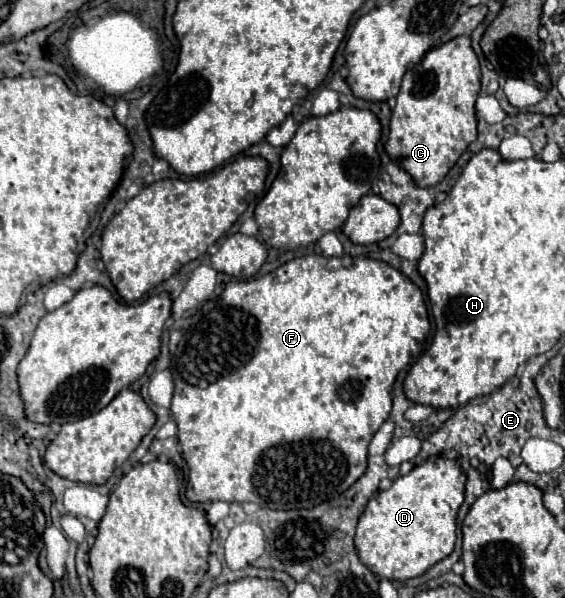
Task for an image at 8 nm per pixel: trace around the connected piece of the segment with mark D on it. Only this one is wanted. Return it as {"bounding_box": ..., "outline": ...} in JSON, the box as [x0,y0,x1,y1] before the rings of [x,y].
{"bounding_box":[355,456,465,580],"outline":[[[441,456],[425,460],[407,476],[393,480],[389,490],[375,494],[361,512],[355,550],[379,578],[409,580],[447,558],[455,546],[457,510],[465,500],[465,476],[457,462]]]}

